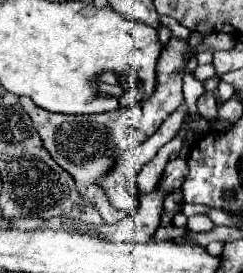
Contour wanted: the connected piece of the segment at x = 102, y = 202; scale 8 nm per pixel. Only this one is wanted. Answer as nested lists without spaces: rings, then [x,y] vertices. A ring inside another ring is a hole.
[[[173,38],[169,40],[167,48],[163,50],[159,58],[159,66],[155,68],[155,74],[157,74],[155,94],[151,94],[147,102],[139,102],[139,106],[129,106],[129,108],[113,110],[107,114],[85,114],[85,116],[53,114],[35,106],[31,98],[19,100],[23,110],[31,116],[33,126],[39,132],[43,146],[47,148],[51,158],[73,176],[77,184],[77,192],[99,210],[101,218],[107,224],[123,220],[127,212],[117,210],[109,204],[105,190],[99,186],[99,178],[103,178],[107,172],[113,170],[119,154],[143,144],[165,122],[165,118],[183,104],[183,92],[181,92],[183,66],[185,66],[185,42],[179,38]]]

